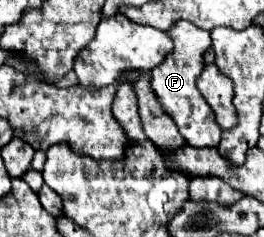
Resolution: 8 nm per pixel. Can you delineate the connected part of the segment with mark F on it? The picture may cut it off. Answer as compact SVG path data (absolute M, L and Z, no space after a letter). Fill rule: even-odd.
M179 22L177 26L173 26L169 36L173 36L175 48L173 48L173 54L169 54L169 58L165 58L165 62L161 62L161 66L153 68L151 72L153 94L157 96L165 114L173 118L173 122L177 124L177 130L181 132L181 136L185 138L189 146L215 148L221 138L221 128L213 122L213 112L209 110L209 104L201 98L201 92L195 86L201 70L205 68L203 54L211 46L211 36L207 30L201 30L193 26L191 22Z

